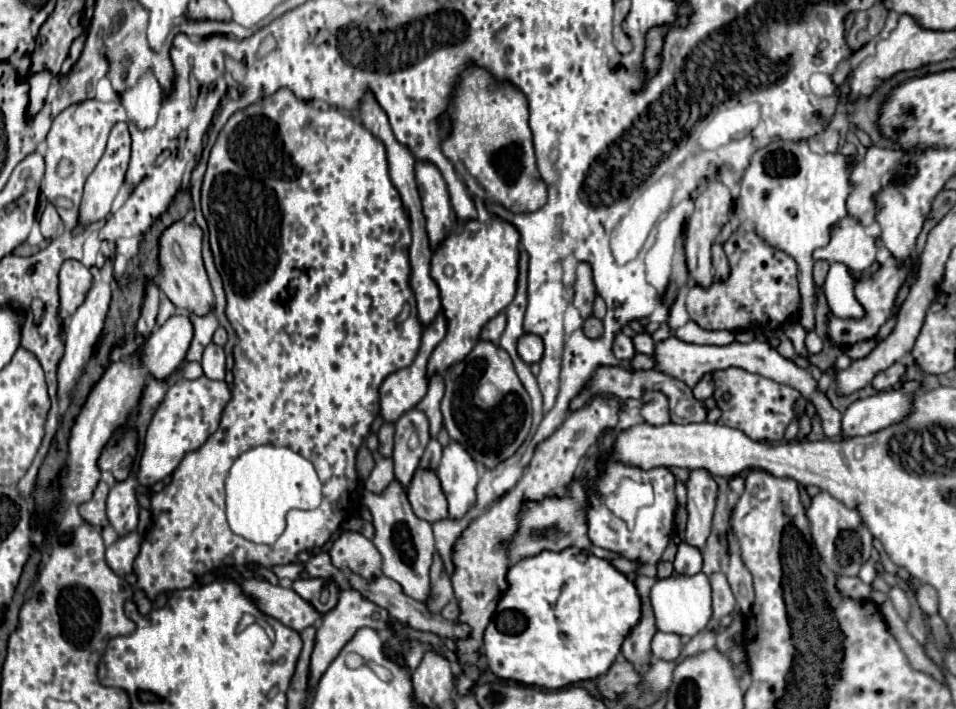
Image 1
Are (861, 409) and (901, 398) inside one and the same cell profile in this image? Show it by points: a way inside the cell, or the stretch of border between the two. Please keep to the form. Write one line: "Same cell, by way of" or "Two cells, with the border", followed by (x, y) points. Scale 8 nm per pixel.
Same cell, by way of (879, 405)

